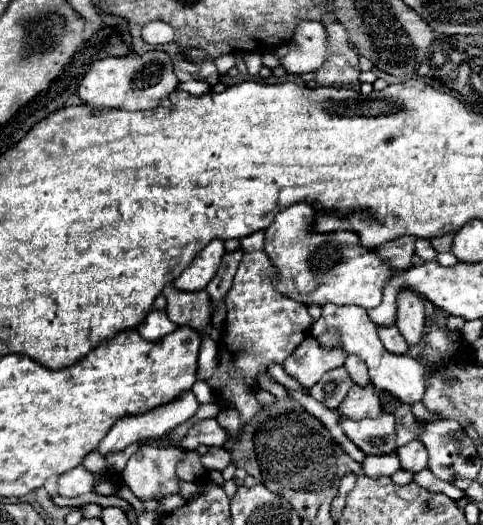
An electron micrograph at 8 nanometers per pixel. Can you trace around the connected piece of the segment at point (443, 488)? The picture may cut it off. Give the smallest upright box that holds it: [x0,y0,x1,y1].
[414,468,466,500]

